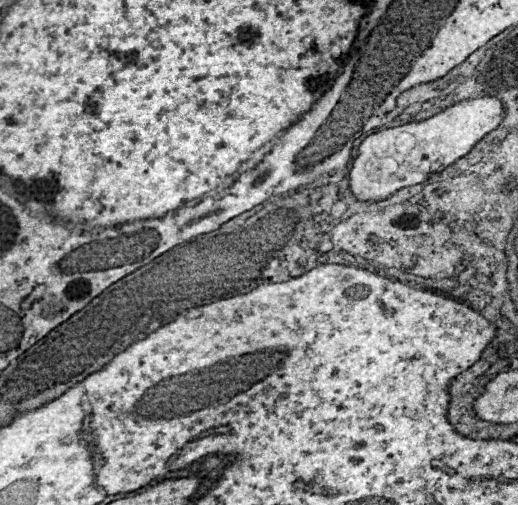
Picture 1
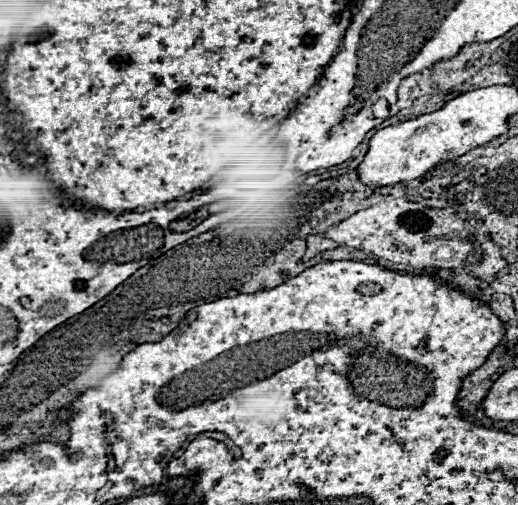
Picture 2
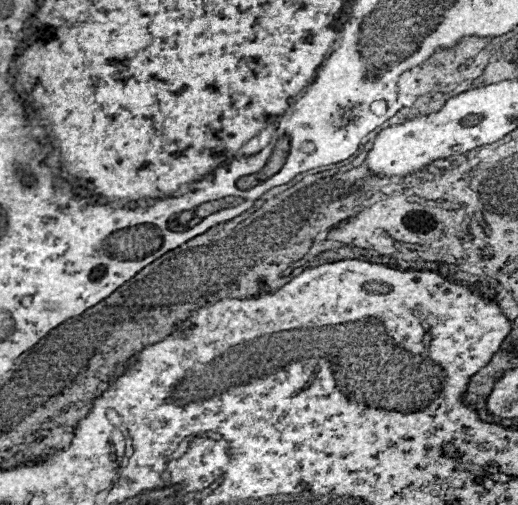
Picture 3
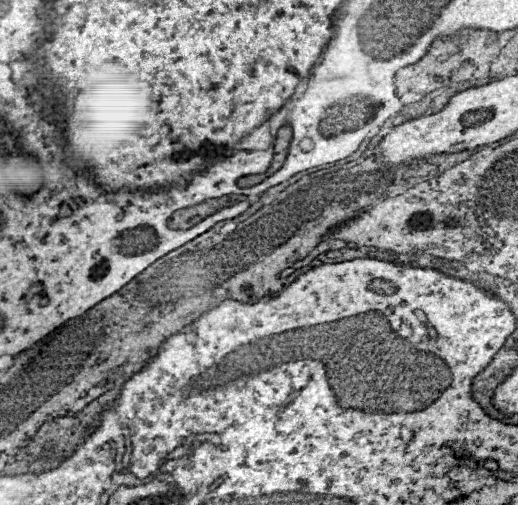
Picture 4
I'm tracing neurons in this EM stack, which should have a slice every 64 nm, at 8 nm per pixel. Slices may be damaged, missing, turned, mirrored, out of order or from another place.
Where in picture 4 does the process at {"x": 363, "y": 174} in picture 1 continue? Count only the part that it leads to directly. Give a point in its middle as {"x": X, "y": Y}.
{"x": 446, "y": 132}

